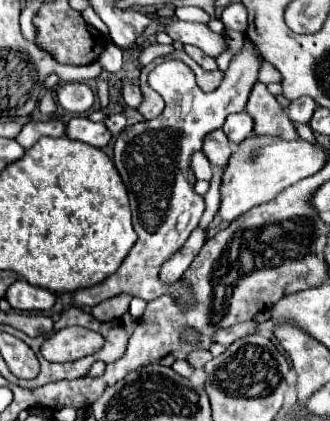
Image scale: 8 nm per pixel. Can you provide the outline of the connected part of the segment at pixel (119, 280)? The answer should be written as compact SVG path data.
M246 38L244 48L236 54L236 58L232 58L226 78L212 92L200 90L194 80L194 72L180 60L166 60L150 72L148 84L160 96L164 96L166 108L154 120L142 120L124 128L114 144L114 164L130 196L132 224L138 240L110 278L96 286L74 292L74 306L94 306L118 294L132 294L146 302L162 294L170 294L178 304L192 304L193 296L181 284L181 280L173 285L158 282L158 270L162 262L186 242L206 208L204 196L194 192L196 176L190 164L192 154L202 150L206 134L222 128L228 114L242 112L246 108L248 94L258 76L258 60L258 52Z

